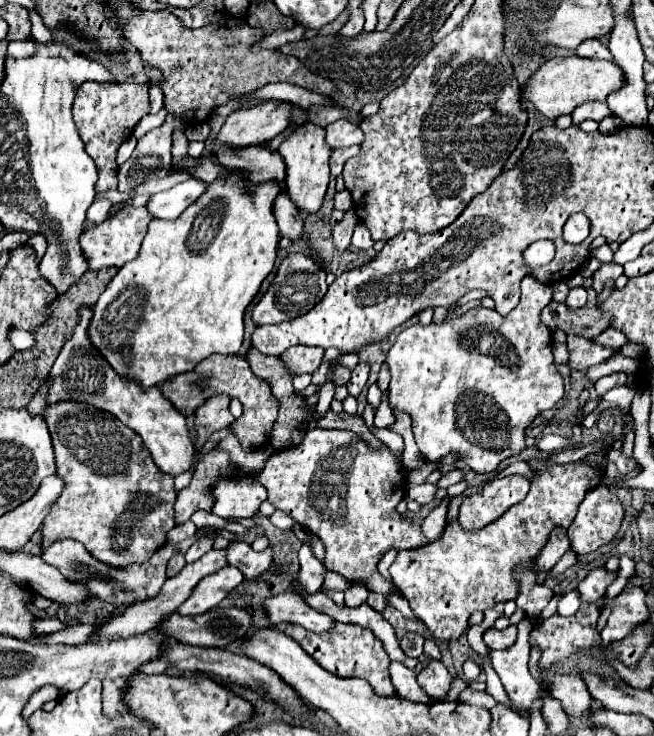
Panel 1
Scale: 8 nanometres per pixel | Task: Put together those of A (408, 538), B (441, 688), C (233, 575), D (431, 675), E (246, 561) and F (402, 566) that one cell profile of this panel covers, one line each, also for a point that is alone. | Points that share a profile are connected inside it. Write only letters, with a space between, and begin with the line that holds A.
A
B D
C
E
F

